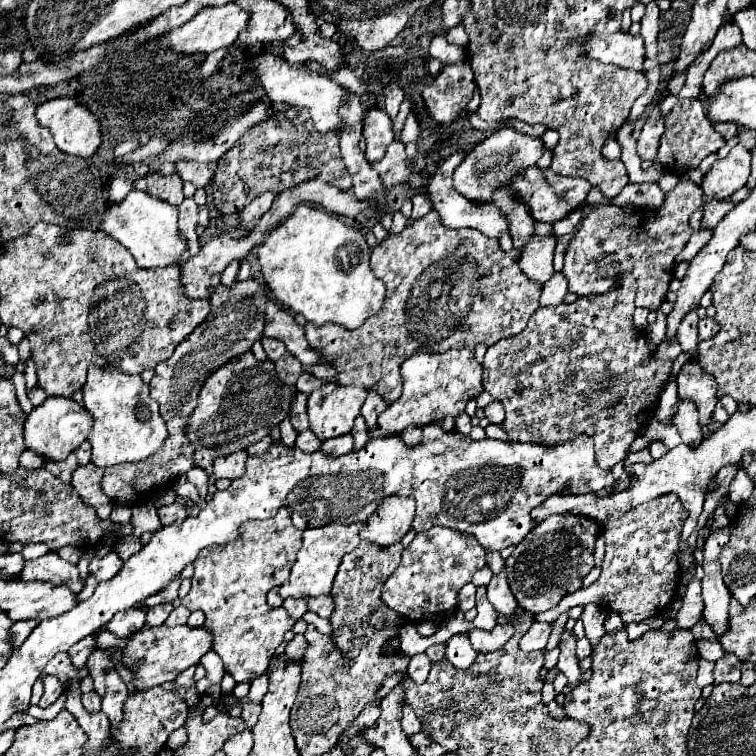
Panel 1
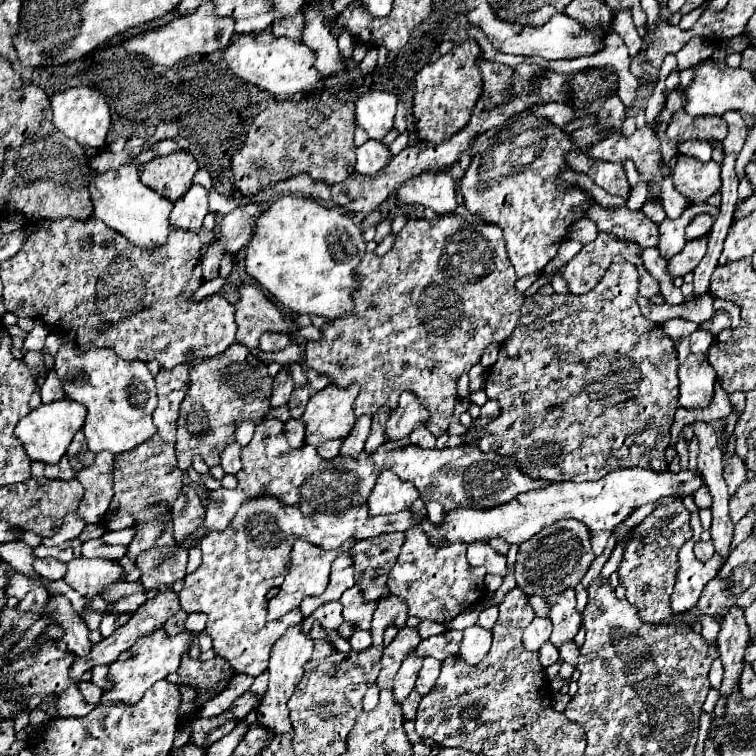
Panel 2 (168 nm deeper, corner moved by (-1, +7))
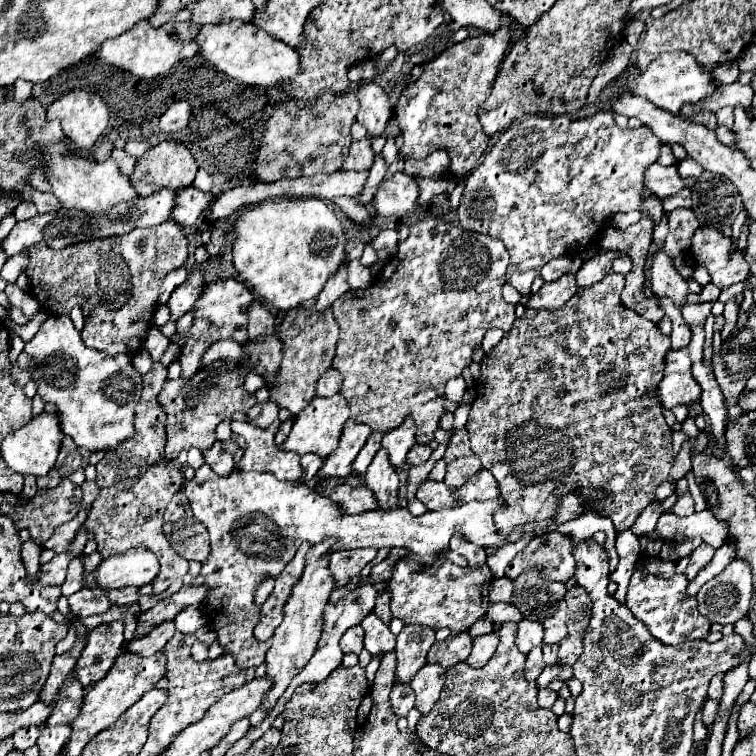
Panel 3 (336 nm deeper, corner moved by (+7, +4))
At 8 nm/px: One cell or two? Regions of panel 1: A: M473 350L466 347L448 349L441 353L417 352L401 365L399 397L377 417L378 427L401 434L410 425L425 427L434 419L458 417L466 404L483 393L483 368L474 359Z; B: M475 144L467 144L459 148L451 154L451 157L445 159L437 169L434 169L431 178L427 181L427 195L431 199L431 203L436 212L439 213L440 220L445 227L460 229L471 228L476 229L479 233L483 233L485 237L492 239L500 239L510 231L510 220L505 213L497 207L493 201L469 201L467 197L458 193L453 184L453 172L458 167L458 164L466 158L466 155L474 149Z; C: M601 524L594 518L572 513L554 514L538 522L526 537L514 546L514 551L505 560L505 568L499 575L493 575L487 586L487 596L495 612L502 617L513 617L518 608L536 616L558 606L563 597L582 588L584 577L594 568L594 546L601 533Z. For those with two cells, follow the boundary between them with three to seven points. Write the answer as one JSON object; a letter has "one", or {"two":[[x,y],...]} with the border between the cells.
{"A":"one","B":"one","C":{"two":[[504,569],[509,589],[519,607]]}}

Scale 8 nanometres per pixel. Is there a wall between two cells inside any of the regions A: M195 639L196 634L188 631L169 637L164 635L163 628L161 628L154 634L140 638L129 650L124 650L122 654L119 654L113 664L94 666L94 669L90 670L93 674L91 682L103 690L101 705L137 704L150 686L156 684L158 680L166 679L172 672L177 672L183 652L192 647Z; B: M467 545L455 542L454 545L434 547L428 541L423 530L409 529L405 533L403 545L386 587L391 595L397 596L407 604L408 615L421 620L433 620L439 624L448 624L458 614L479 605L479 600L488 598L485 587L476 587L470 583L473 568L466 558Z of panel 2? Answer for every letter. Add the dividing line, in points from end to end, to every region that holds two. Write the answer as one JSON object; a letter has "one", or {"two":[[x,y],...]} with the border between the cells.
{"A":{"two":[[109,666],[107,676],[111,686],[103,691]]},"B":"one"}

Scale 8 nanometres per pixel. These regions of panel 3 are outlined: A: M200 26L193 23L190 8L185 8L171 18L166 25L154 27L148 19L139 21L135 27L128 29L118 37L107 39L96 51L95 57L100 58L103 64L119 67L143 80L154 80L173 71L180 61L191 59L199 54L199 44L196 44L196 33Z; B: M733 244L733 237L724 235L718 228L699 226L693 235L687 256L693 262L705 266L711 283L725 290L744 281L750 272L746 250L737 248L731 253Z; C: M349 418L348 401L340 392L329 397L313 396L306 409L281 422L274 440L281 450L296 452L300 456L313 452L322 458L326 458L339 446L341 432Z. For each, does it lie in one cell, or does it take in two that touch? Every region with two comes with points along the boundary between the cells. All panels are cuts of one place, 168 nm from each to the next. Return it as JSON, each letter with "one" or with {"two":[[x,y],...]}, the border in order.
{"A":"one","B":"one","C":{"two":[[293,417],[291,428],[281,446]]}}

